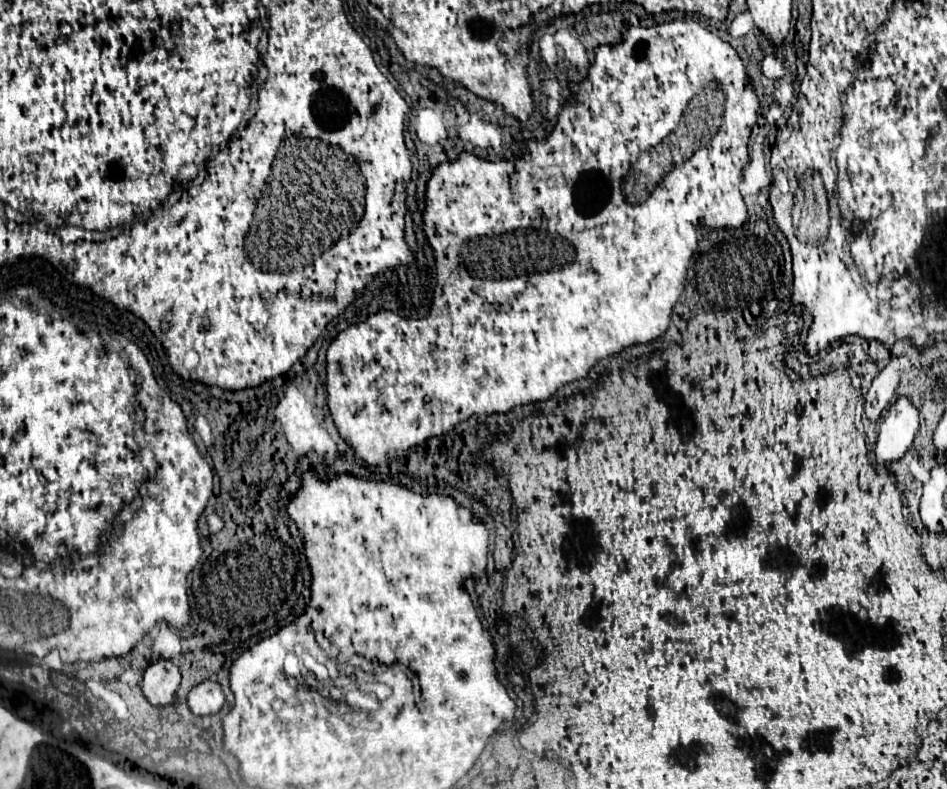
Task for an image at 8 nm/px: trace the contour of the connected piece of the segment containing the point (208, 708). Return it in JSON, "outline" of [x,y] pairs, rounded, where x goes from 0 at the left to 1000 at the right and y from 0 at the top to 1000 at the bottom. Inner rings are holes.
{"outline":[[[215,863],[199,881],[199,896],[205,906],[226,906],[239,894],[239,883],[230,863]]]}

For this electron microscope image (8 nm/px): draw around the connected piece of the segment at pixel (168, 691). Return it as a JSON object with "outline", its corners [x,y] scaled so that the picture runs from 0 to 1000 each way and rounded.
{"outline":[[[167,835],[156,843],[150,863],[150,878],[163,896],[177,896],[186,891],[186,876],[190,871],[190,848],[175,835]]]}

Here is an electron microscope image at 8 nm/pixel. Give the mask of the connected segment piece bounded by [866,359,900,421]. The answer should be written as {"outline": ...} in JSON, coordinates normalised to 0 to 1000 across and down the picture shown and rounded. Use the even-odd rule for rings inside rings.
{"outline":[[[942,455],[921,483],[921,490],[914,498],[914,526],[917,531],[929,531],[938,511],[942,508],[946,490],[950,483],[950,460],[948,455]]]}

